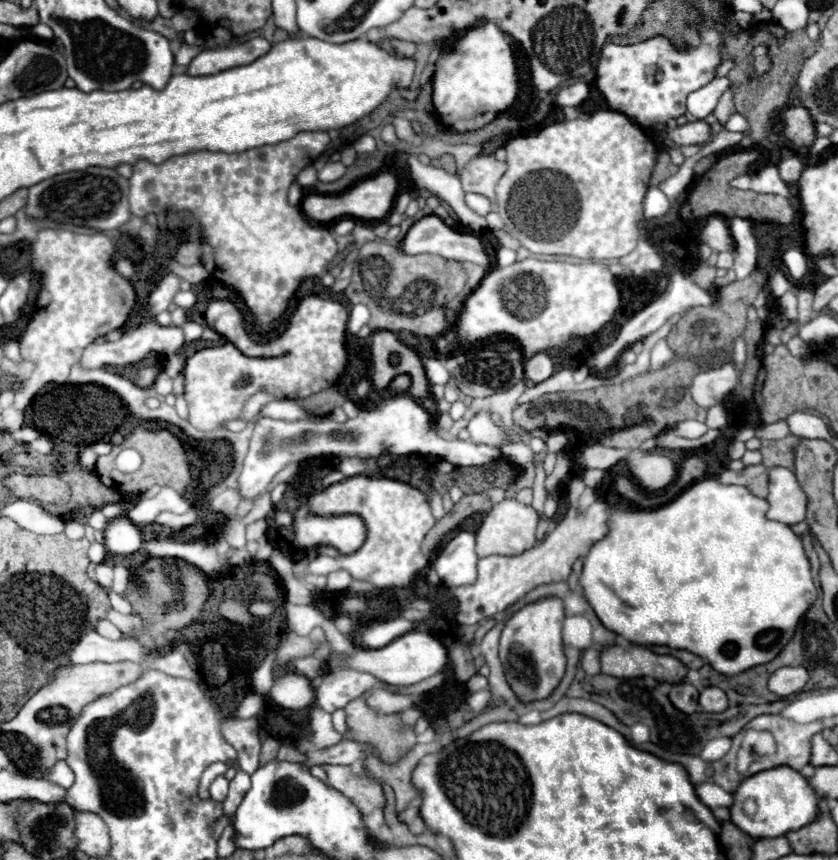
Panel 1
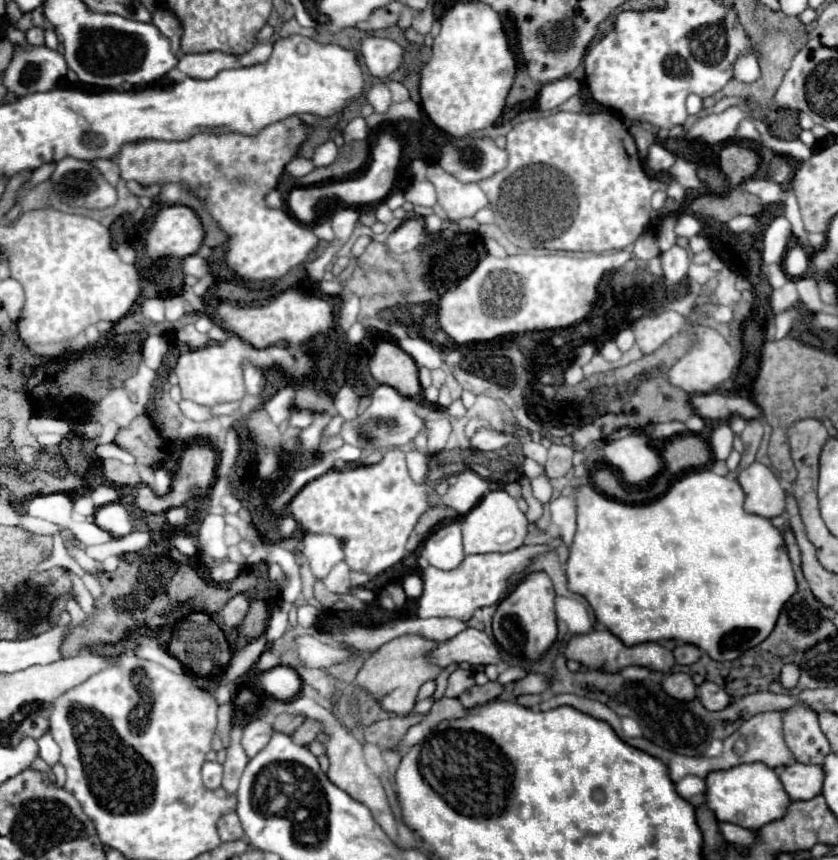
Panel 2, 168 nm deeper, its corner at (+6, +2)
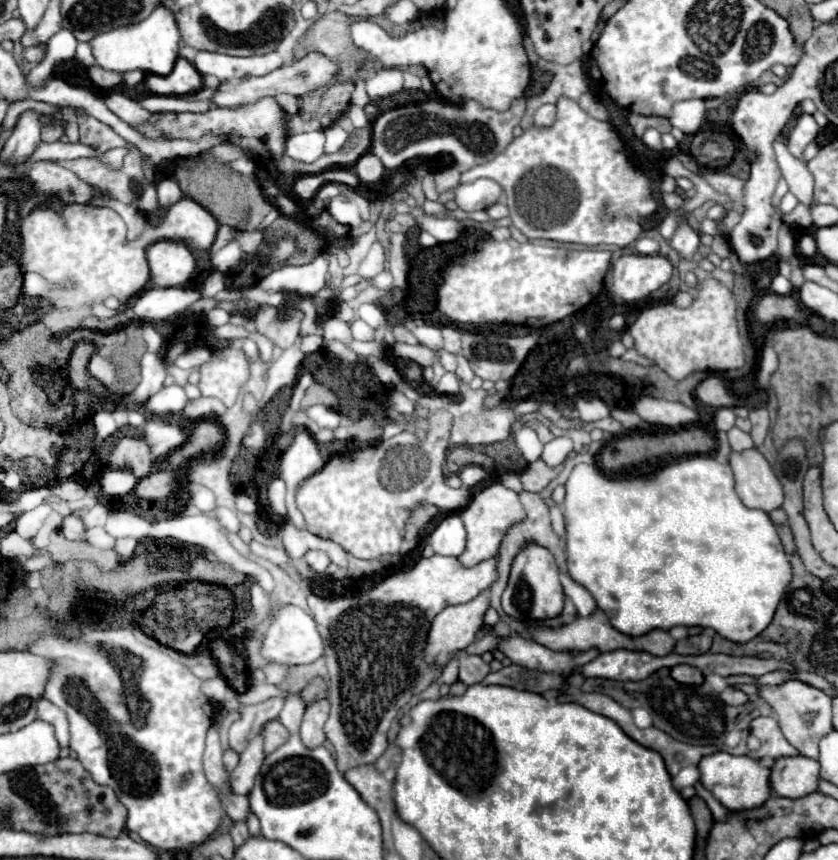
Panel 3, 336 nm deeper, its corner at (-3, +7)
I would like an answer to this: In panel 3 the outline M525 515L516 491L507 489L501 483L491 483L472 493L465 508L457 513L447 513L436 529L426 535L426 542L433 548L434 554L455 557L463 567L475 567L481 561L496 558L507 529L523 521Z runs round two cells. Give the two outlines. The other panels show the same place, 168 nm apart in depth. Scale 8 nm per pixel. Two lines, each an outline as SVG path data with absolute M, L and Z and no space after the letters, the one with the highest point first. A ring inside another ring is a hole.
M496 482L472 493L467 506L458 512L467 532L465 550L456 557L463 567L475 567L481 561L496 558L507 529L523 521L526 515L518 493Z
M459 512L447 513L432 533L426 535L426 542L434 554L459 557L465 550L467 532Z

